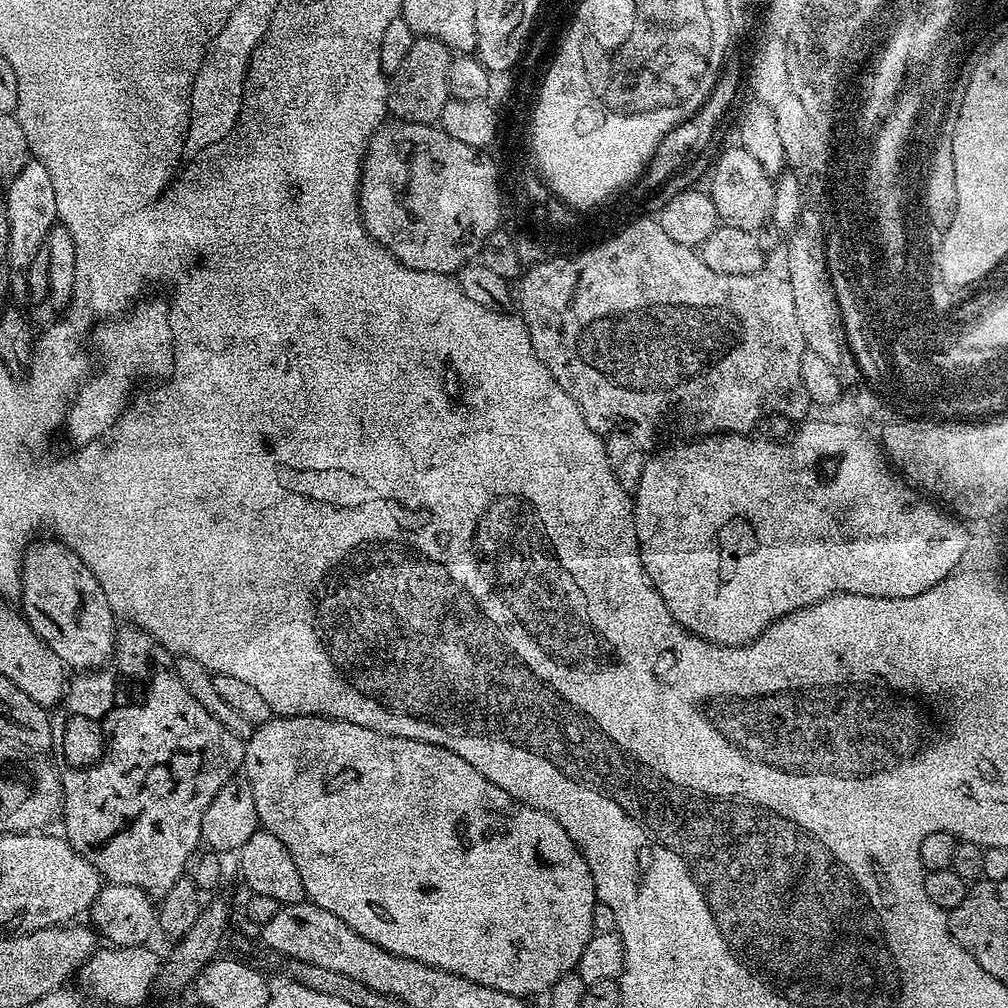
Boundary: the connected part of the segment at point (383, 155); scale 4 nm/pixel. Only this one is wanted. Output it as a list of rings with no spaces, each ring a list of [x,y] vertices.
[[[385,122],[381,124],[379,130],[373,134],[368,143],[367,150],[364,151],[364,165],[360,167],[360,219],[364,221],[364,229],[372,235],[398,262],[410,266],[414,270],[426,270],[427,272],[446,272],[455,274],[464,267],[465,264],[477,259],[484,239],[490,233],[499,229],[502,221],[500,215],[500,193],[502,186],[493,181],[492,163],[489,157],[482,158],[478,155],[479,148],[466,146],[466,142],[457,142],[450,138],[440,127],[431,124],[405,124],[403,122]]]

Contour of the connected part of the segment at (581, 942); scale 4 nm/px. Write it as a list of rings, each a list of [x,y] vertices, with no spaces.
[[[276,716],[259,725],[246,741],[242,776],[254,794],[254,806],[263,831],[274,834],[274,838],[290,850],[290,858],[294,858],[294,866],[298,866],[298,874],[302,874],[305,897],[322,910],[342,918],[346,926],[390,954],[453,972],[511,996],[532,998],[535,992],[547,993],[558,978],[575,969],[578,958],[582,958],[582,950],[586,950],[586,942],[594,935],[596,883],[580,847],[550,814],[510,798],[506,790],[478,774],[478,770],[474,770],[466,758],[458,758],[454,750],[401,736],[383,736],[366,726],[330,720],[326,716]]]

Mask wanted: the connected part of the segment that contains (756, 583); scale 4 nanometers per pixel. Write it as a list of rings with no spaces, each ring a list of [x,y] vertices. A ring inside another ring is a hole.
[[[808,418],[782,440],[755,440],[755,435],[752,434],[717,432],[692,438],[687,442],[673,443],[676,444],[673,448],[664,448],[653,456],[651,453],[645,459],[642,478],[636,487],[632,506],[640,557],[662,602],[666,602],[670,614],[687,632],[709,640],[712,644],[739,648],[741,644],[757,640],[774,621],[781,620],[786,614],[810,606],[828,596],[834,596],[837,592],[910,598],[914,594],[930,590],[959,569],[959,558],[965,553],[967,544],[965,525],[947,511],[941,510],[935,503],[929,502],[919,491],[909,487],[895,471],[887,472],[884,469],[884,460],[880,457],[881,449],[875,444],[876,449],[863,435],[865,433],[854,425],[839,425],[837,422]]]

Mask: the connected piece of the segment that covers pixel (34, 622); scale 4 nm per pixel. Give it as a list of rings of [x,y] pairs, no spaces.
[[[36,538],[24,550],[24,560],[20,564],[20,594],[19,603],[24,603],[22,615],[28,625],[58,654],[58,658],[72,670],[95,670],[103,668],[112,659],[116,647],[118,620],[112,611],[110,602],[106,602],[106,594],[102,594],[102,586],[98,586],[98,578],[70,550],[55,538]]]

